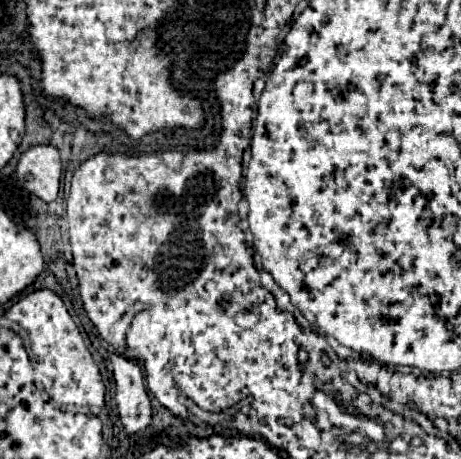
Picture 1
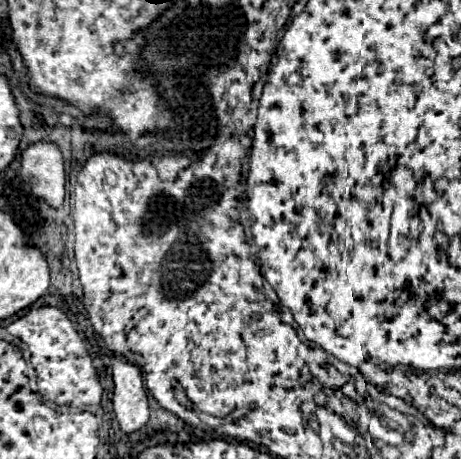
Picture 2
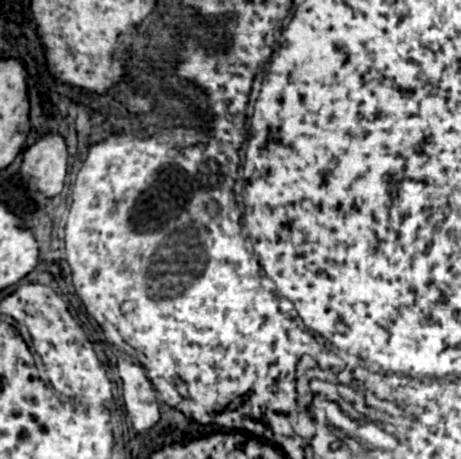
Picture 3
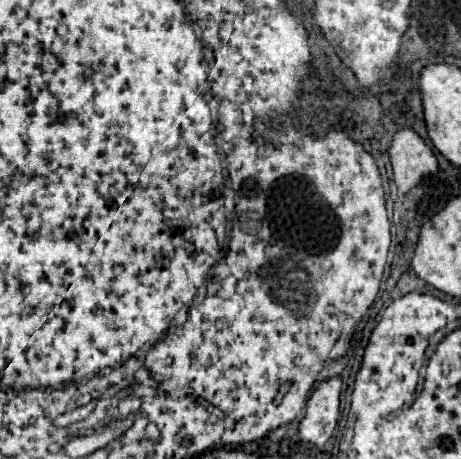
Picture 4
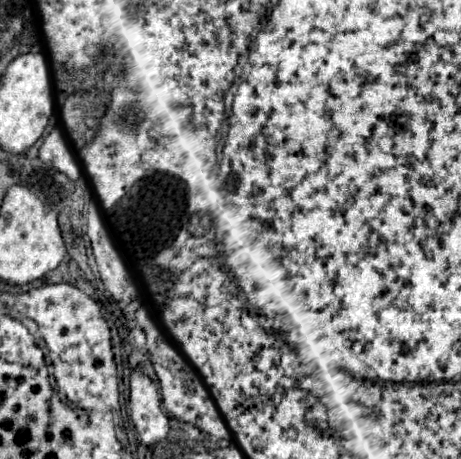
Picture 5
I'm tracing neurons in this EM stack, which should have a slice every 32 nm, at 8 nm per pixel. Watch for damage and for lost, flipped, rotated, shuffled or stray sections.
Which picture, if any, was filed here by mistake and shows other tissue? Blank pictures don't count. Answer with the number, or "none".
none

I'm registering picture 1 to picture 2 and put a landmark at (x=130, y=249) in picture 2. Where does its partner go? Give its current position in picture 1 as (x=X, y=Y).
(x=123, y=239)

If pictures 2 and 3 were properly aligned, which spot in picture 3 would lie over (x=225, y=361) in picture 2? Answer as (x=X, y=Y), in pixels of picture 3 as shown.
(x=222, y=353)

